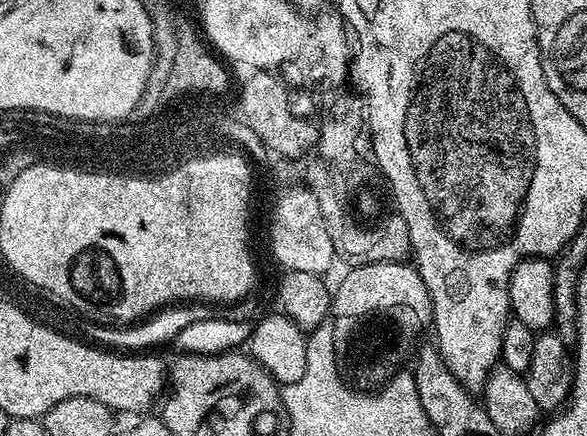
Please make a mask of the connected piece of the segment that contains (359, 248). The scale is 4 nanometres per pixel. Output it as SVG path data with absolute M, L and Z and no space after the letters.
M314 160L310 164L307 163L304 169L305 185L309 191L314 192L318 200L334 253L341 261L343 259L350 266L363 266L379 264L382 261L404 262L409 259L411 255L409 230L400 212L390 210L390 213L384 215L376 224L364 226L356 222L357 215L351 201L349 204L345 192L332 178L331 169L323 161Z

